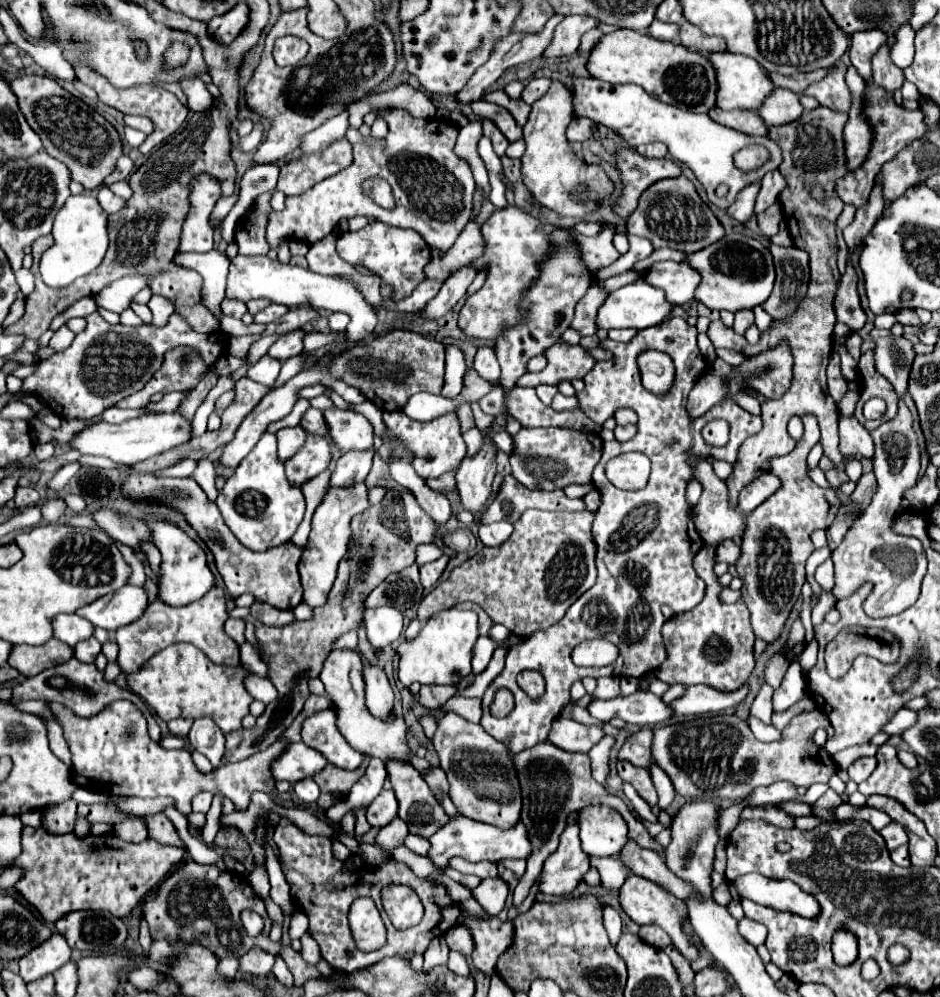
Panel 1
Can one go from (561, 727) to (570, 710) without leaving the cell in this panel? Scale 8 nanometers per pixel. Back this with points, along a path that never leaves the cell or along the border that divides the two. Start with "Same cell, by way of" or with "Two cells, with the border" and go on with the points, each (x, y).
Two cells, with the border (561, 716), (575, 719), (576, 721), (579, 721), (580, 723), (586, 725), (602, 727)

